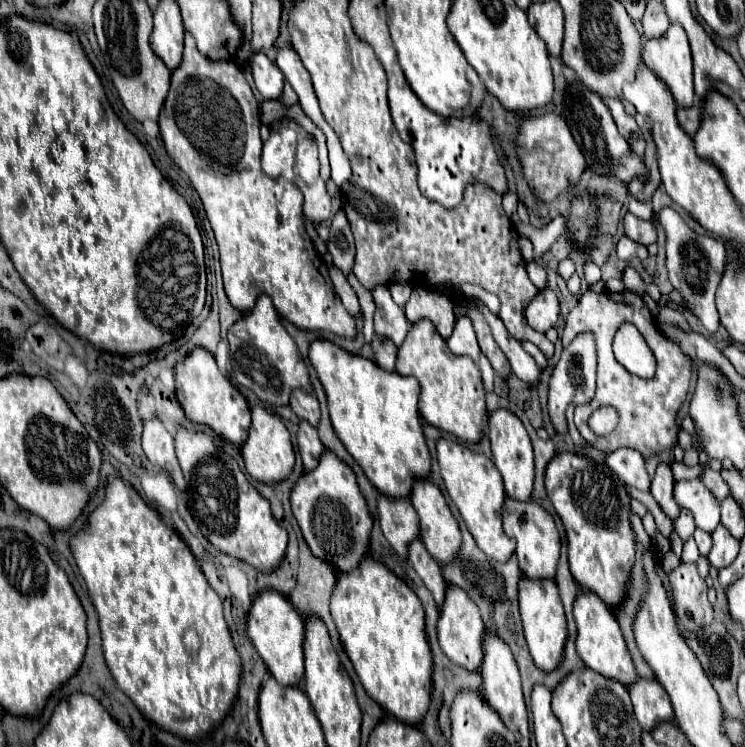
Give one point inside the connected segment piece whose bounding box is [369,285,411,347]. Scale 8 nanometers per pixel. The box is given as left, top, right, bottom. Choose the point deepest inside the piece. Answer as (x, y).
(390, 321)

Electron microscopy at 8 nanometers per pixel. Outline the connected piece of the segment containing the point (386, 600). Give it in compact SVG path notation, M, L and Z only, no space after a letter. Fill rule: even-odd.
M365 555L361 563L337 579L331 615L341 643L365 691L399 721L415 725L423 719L431 699L431 649L425 637L423 605L393 571Z

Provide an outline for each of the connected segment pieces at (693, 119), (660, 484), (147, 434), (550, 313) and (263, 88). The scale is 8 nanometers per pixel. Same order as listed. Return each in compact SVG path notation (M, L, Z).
M691 107L691 109L677 109L677 121L679 121L679 125L681 125L681 129L689 135L689 137L693 137L695 135L695 131L697 131L697 127L699 127L699 107Z
M659 465L651 483L651 495L655 497L655 501L659 503L659 507L671 521L675 521L681 511L673 499L673 485L675 481L673 481L669 465Z
M153 417L153 419L145 419L143 421L141 443L143 443L143 451L145 451L147 459L155 467L165 469L173 477L175 485L183 491L185 489L185 479L183 479L181 467L179 467L177 457L175 457L173 435L165 429L165 425L159 419Z
M547 287L541 289L541 293L535 297L533 303L529 303L525 311L529 327L539 333L547 333L555 325L557 317L559 317L559 299Z
M255 53L251 57L251 73L255 79L255 85L263 99L279 99L283 93L283 75L277 69L277 65L265 55Z

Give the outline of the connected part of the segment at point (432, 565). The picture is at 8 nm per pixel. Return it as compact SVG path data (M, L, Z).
M415 539L411 545L409 545L409 553L407 553L407 563L417 571L417 575L421 577L421 581L425 583L425 587L431 591L431 595L435 597L437 601L437 607L443 605L443 599L445 599L445 589L447 589L447 583L441 575L441 567L439 563L427 553L425 545Z

